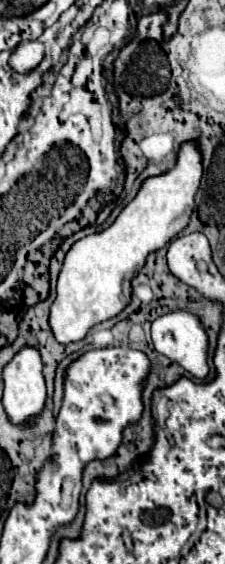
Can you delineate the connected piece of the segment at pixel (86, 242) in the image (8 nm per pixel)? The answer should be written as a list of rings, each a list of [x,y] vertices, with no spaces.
[[[196,139],[184,141],[174,167],[162,175],[148,177],[108,229],[92,233],[70,247],[58,275],[56,299],[50,307],[50,327],[58,343],[80,341],[92,325],[118,315],[130,303],[130,281],[144,265],[146,255],[162,249],[188,225],[200,179],[200,143]]]

